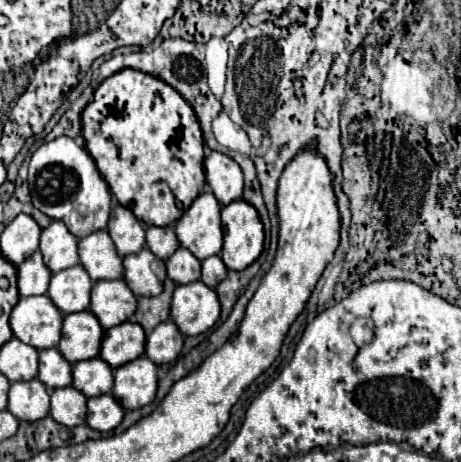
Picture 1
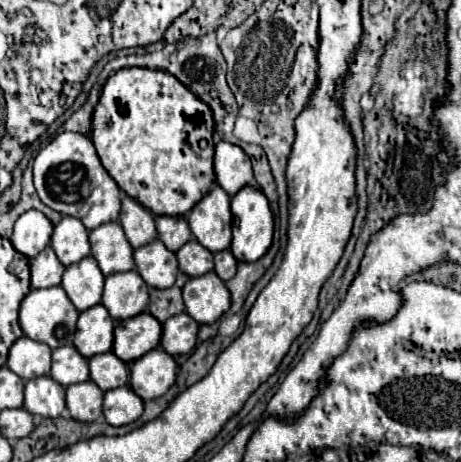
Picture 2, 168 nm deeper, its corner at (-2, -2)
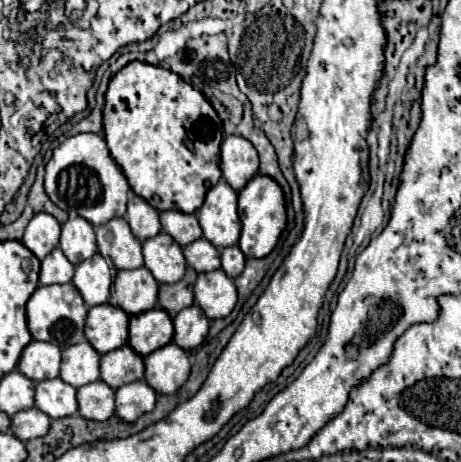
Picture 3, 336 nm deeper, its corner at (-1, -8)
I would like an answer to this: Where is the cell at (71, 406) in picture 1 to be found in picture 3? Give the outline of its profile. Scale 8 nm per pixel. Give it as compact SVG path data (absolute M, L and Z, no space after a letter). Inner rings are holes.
M103 380L77 388L79 414L87 420L109 420L115 414L115 390Z

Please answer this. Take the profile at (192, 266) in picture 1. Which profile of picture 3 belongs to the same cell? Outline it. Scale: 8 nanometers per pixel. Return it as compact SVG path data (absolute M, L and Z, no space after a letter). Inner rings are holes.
M199 238L183 248L183 254L187 258L187 264L201 272L211 272L221 266L221 254L215 244L211 244L207 238Z

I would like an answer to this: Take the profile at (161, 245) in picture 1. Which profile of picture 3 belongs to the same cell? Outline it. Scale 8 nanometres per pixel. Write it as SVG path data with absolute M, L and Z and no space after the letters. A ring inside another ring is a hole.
M179 210L161 212L163 232L167 232L179 246L187 246L203 236L203 230L199 228L199 220L195 216L197 214L185 214Z

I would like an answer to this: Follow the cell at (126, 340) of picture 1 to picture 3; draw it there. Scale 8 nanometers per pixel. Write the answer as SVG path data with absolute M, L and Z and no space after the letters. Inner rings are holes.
M153 308L147 312L141 312L139 316L131 316L129 320L129 346L141 354L147 356L173 338L173 320L163 312L163 308Z

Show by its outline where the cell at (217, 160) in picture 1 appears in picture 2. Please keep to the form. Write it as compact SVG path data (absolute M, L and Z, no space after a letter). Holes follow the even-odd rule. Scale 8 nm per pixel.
M218 142L214 152L214 174L216 182L226 190L226 194L234 196L252 180L250 158L242 152L242 148Z

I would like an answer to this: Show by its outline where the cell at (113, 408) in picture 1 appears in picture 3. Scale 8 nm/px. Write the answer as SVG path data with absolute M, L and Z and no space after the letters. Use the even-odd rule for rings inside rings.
M143 380L125 384L117 390L117 416L125 422L135 422L139 416L151 412L157 402L157 392Z

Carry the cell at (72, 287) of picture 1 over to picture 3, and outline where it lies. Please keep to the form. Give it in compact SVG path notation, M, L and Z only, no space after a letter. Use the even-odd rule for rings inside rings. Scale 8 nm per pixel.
M101 254L91 256L91 260L83 260L83 264L77 266L73 284L81 292L87 306L105 304L109 300L111 284L117 276L117 268L111 262L111 258L105 258Z

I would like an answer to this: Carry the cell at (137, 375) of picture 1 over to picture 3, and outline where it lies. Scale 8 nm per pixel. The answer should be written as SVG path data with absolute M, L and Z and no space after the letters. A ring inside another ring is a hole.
M175 342L151 352L151 356L145 356L143 380L161 394L177 392L187 382L189 372L191 372L191 354L179 348Z

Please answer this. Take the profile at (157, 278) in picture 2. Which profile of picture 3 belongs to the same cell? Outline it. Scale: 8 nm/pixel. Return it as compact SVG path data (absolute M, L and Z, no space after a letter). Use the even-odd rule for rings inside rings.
M159 232L155 238L143 242L143 258L145 268L149 268L155 280L163 284L179 282L187 268L183 248L175 244L167 232Z

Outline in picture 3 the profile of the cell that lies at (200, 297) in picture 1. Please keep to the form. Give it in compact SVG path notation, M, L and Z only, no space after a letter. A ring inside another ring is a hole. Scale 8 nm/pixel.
M221 268L215 272L199 274L193 292L195 292L195 304L211 320L229 316L237 304L237 288Z

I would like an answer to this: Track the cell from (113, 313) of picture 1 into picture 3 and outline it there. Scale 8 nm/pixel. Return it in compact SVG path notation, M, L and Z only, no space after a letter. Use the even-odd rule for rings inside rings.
M145 266L119 270L111 288L109 304L123 308L127 314L139 314L157 306L157 294L159 282Z

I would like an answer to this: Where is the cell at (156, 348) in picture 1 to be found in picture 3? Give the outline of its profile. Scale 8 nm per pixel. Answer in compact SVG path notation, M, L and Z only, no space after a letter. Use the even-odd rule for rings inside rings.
M193 304L191 308L183 308L173 318L173 324L175 324L173 342L185 350L195 350L205 340L211 320L207 320L207 316L199 312L199 306Z

